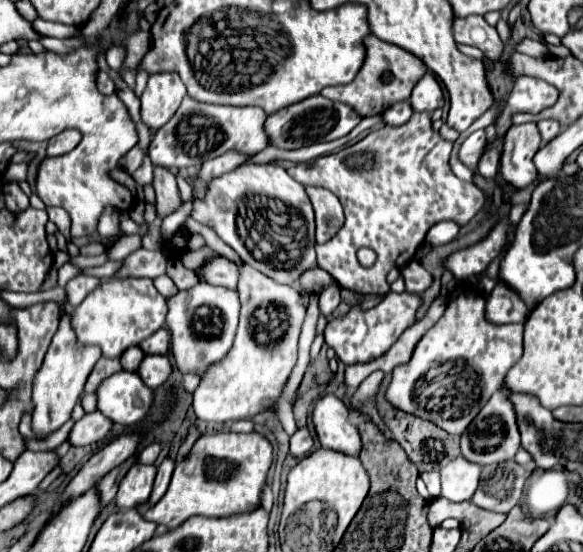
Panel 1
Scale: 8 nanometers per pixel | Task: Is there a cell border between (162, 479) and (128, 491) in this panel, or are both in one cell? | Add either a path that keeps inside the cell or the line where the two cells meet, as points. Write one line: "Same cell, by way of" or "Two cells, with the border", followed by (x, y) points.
Two cells, with the border (144, 508), (145, 504), (150, 500), (150, 495), (153, 491), (153, 484), (157, 473), (157, 467)

